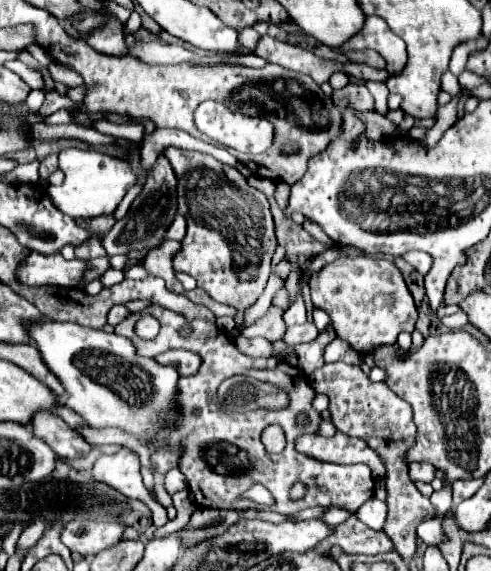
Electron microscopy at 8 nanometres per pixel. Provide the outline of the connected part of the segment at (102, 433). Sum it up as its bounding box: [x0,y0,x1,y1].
[76,427,154,469]

